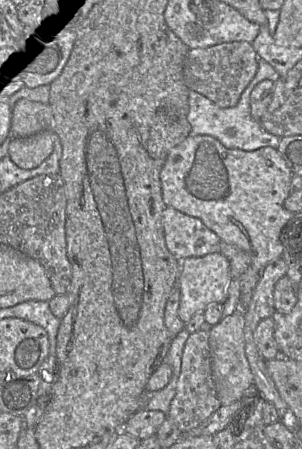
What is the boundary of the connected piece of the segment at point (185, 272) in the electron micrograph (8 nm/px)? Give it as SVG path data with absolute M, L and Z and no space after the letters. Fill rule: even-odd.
M221 252L202 257L189 257L182 260L177 286L180 290L179 318L184 323L187 323L193 314L204 312L208 305L224 303L231 279L229 261Z

